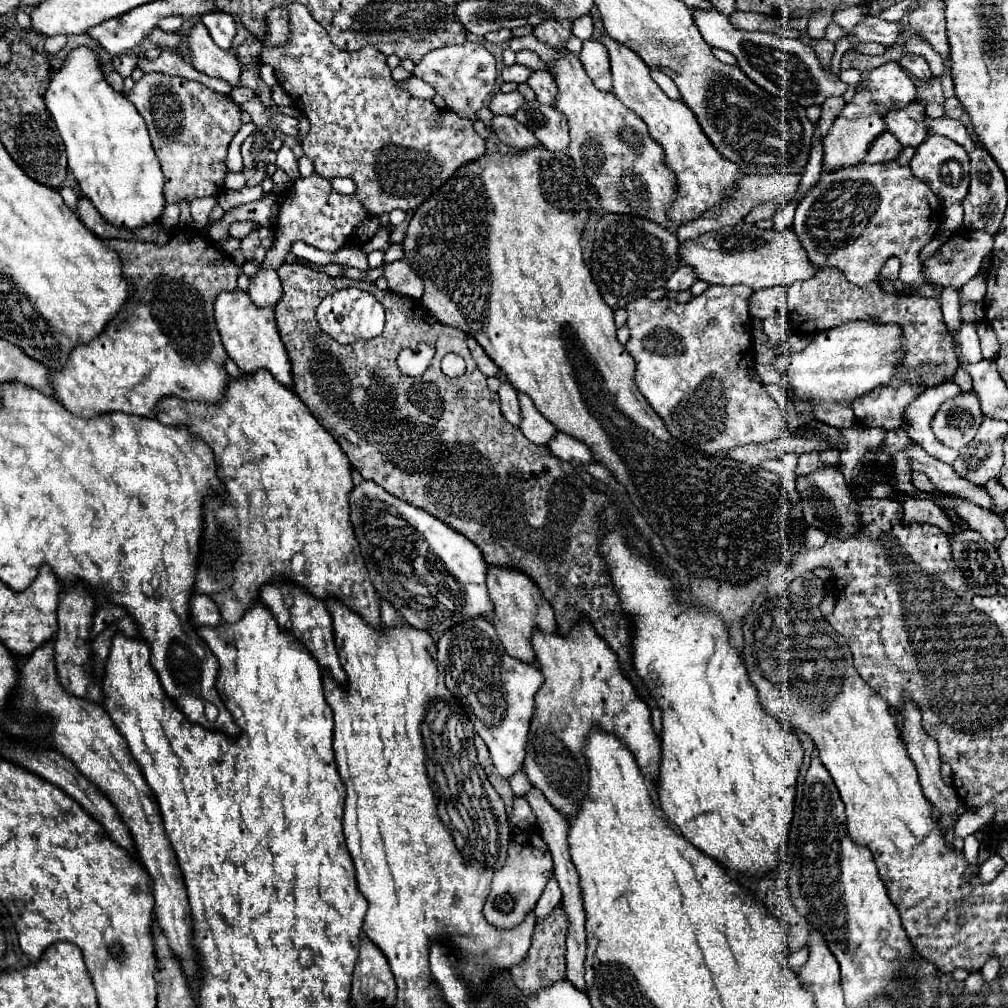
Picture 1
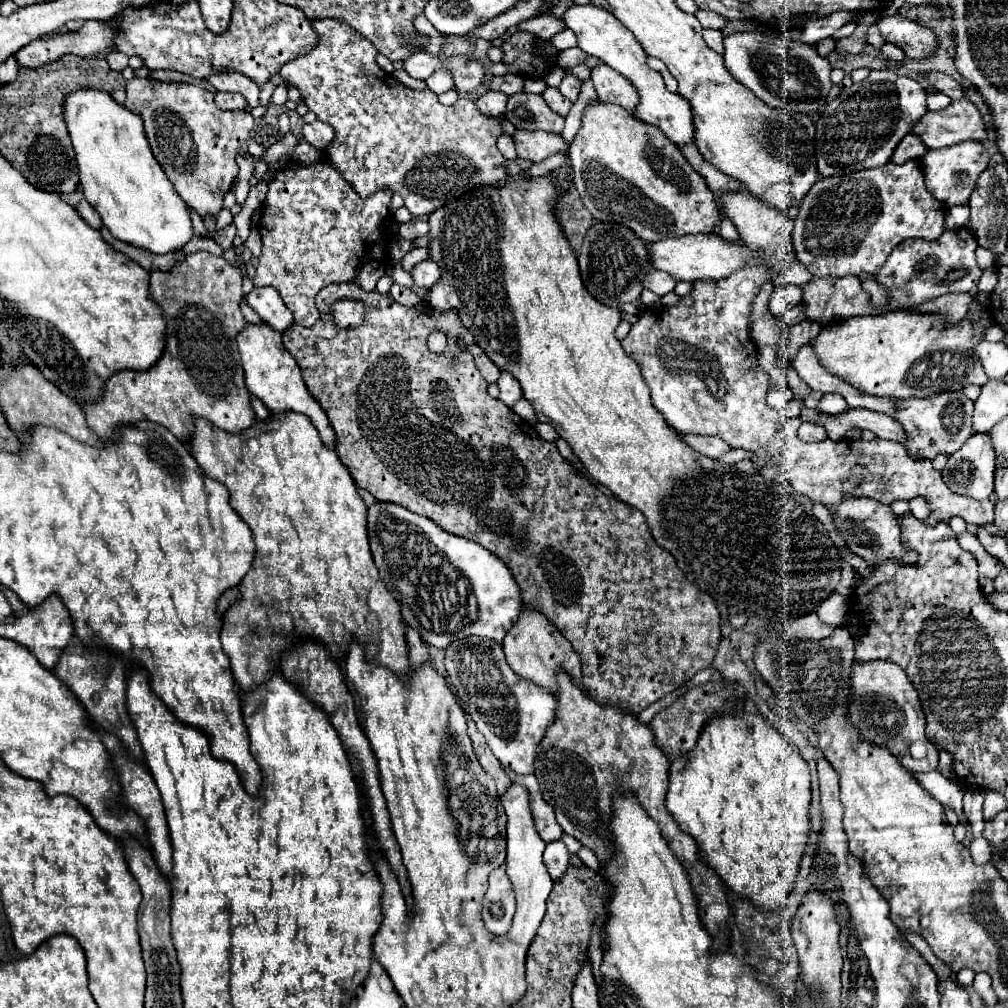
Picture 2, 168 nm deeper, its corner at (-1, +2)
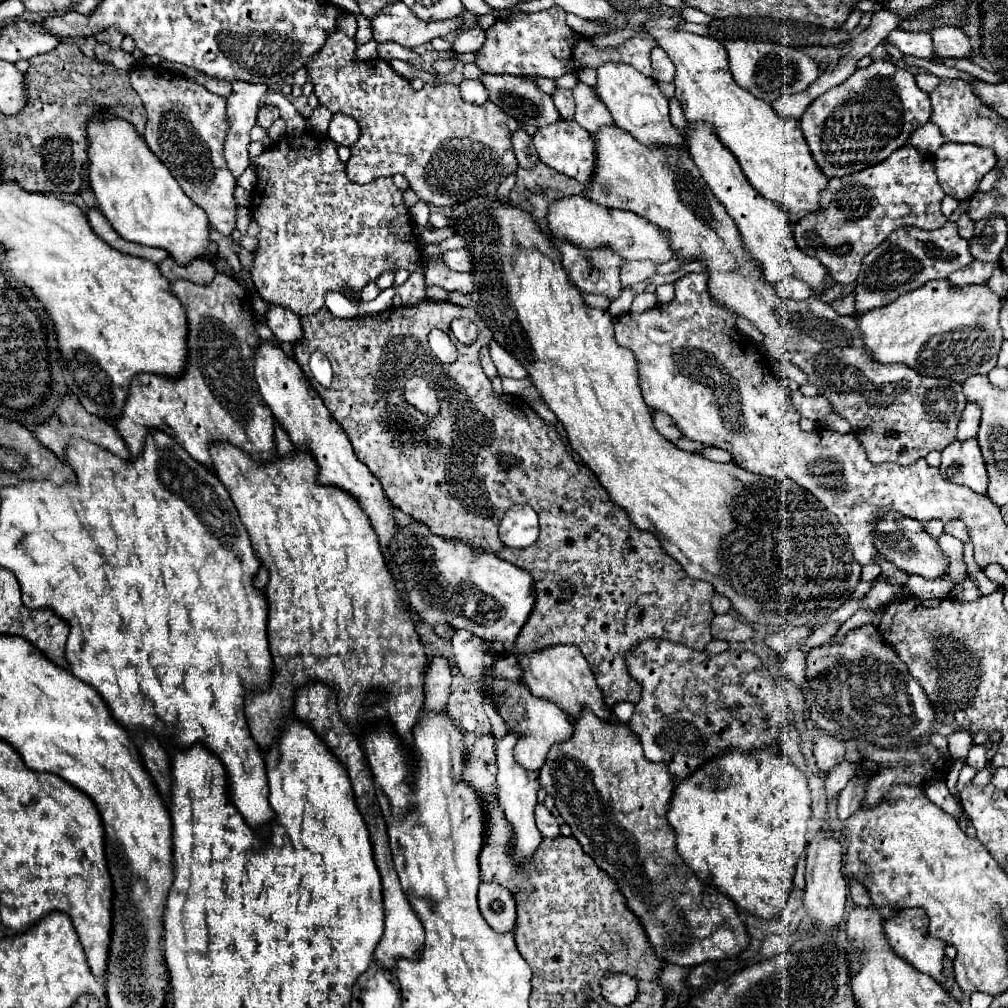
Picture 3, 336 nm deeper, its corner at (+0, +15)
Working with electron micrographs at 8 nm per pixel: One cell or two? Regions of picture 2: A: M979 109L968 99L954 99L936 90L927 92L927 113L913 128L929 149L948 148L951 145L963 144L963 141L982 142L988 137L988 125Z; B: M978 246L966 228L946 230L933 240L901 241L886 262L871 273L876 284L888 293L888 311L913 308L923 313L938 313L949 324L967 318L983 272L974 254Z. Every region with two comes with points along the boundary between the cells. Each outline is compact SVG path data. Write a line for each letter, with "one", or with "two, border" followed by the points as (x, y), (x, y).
A: two, border (951, 100), (943, 109), (927, 110)
B: two, border (974, 294), (971, 291), (948, 292), (914, 308)

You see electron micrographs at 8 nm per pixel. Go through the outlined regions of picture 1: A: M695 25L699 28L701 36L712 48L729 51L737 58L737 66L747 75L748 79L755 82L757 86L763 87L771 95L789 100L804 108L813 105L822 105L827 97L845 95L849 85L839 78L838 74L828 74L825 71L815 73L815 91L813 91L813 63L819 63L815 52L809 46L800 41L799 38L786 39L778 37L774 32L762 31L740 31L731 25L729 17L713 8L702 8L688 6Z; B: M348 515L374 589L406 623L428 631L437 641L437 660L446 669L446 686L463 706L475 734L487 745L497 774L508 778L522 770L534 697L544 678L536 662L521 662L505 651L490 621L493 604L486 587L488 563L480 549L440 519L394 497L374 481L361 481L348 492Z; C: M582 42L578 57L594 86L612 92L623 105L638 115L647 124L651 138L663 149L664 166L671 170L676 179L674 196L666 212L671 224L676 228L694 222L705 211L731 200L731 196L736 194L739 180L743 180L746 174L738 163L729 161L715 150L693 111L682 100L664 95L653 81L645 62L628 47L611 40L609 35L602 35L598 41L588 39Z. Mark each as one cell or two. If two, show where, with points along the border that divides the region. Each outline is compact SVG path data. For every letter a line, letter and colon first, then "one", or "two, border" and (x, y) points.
A: one
B: two, border (488, 617), (480, 614), (455, 623), (437, 641)
C: two, border (600, 39), (608, 50), (612, 91)

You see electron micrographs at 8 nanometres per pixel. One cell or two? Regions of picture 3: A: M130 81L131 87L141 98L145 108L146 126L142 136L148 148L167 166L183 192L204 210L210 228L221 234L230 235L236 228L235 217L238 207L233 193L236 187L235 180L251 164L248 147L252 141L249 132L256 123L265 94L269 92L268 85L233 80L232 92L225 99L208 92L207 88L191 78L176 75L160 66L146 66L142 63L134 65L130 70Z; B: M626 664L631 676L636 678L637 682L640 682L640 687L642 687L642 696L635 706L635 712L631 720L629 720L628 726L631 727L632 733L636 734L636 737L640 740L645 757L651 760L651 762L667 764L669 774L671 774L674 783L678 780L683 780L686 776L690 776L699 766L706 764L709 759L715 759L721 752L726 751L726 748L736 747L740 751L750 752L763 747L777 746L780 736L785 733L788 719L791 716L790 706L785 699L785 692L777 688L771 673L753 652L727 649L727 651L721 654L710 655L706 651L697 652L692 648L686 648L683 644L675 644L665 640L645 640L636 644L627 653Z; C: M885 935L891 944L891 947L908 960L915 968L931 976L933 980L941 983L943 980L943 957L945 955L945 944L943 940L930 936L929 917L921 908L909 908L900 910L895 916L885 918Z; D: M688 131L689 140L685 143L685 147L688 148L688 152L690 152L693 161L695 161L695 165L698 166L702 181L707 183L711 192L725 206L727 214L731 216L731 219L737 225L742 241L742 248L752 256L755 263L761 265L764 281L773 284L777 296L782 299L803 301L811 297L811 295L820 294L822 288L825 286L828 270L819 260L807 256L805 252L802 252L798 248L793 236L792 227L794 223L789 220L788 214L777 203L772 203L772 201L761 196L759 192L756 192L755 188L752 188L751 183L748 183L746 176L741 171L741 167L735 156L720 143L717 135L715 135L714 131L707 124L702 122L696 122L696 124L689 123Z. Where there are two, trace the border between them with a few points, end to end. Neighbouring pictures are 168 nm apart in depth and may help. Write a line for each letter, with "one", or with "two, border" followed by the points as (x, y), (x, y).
A: two, border (226, 99), (225, 109), (229, 124), (223, 141), (223, 157), (228, 170), (236, 178)
B: one
C: one
D: two, border (774, 285), (785, 277), (793, 276), (802, 279), (815, 293)

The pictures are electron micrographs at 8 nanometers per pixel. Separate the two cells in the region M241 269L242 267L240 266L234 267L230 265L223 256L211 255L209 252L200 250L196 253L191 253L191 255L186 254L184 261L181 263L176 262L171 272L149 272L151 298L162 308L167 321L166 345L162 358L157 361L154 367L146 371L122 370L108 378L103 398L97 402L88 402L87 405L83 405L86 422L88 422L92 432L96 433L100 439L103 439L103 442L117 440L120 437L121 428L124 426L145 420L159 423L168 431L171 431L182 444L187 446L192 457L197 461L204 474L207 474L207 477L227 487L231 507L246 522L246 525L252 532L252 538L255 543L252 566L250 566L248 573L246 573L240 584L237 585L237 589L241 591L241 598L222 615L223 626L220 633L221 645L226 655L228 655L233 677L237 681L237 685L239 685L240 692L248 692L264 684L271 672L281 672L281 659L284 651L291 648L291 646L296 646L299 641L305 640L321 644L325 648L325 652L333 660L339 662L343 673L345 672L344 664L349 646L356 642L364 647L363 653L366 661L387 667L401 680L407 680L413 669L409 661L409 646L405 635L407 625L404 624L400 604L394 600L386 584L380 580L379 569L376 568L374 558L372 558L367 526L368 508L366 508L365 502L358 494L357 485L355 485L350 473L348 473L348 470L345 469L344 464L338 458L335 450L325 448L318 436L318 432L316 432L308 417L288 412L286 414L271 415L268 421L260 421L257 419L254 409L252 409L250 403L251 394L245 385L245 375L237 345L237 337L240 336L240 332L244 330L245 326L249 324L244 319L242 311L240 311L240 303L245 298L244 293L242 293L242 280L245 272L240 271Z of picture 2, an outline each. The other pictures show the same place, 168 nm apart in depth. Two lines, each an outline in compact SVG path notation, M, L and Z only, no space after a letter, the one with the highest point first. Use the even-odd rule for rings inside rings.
M206 251L186 254L181 263L177 263L171 272L149 272L149 291L152 300L164 311L167 321L166 345L162 358L146 371L122 370L108 378L103 398L97 402L83 405L86 422L93 433L103 442L117 440L121 428L139 421L159 423L171 431L182 444L192 438L195 418L204 418L212 426L225 433L240 434L253 427L257 417L252 409L250 392L245 385L241 355L237 337L248 326L240 311L240 303L245 298L242 293L242 280L245 272L242 267L232 266L223 256L211 255Z
M293 412L271 415L268 421L257 420L253 427L245 429L240 434L225 433L222 429L212 426L204 418L195 418L194 432L186 446L199 467L204 471L204 474L227 487L231 507L246 522L252 532L252 538L255 543L252 566L250 566L248 573L246 573L240 584L237 585L237 589L241 591L241 598L222 615L223 626L220 633L221 645L230 660L233 677L237 681L237 685L239 685L239 691L248 692L264 684L271 672L281 672L281 659L284 651L291 648L291 646L296 646L299 641L305 640L321 644L325 648L325 652L333 660L339 662L343 673L345 672L344 664L349 646L356 642L364 647L363 653L366 661L387 667L401 680L407 680L413 669L409 661L409 646L405 635L407 625L404 624L400 604L394 600L386 584L380 580L379 569L376 568L374 558L372 558L367 526L368 508L366 508L365 502L358 494L357 485L355 485L350 473L348 473L348 470L345 469L344 464L338 458L337 453L333 449L325 448L318 436L318 432L316 432L308 417Z

